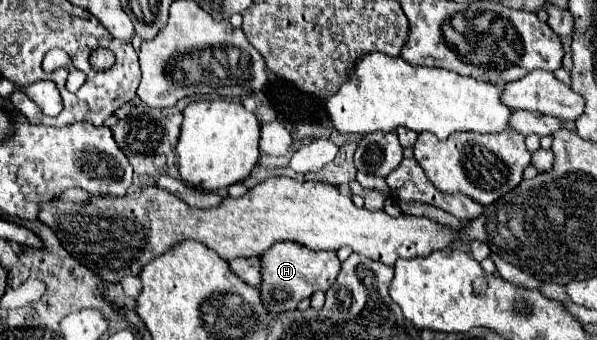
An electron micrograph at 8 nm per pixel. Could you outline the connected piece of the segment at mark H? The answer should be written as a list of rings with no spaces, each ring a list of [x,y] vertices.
[[[281,241],[271,247],[263,255],[263,285],[261,285],[261,299],[271,313],[285,313],[295,311],[299,301],[311,299],[317,291],[329,291],[335,285],[339,275],[339,259],[335,251],[311,251],[299,243]]]

